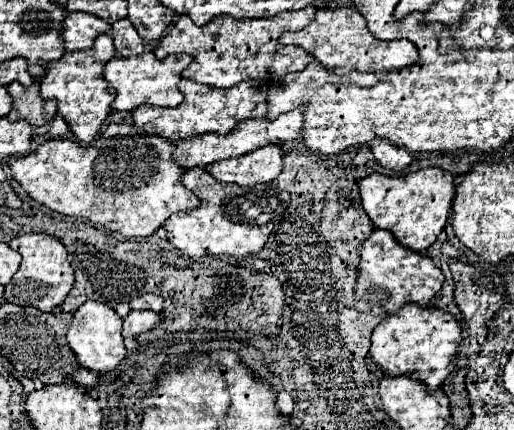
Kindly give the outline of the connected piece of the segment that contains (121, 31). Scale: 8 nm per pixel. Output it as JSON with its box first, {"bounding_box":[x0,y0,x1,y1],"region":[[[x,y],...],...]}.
{"bounding_box":[111,18,143,56],"region":[[[129,18],[117,20],[113,24],[111,36],[115,40],[115,50],[119,56],[137,56],[143,52],[143,38],[137,34],[137,30],[129,22]]]}

